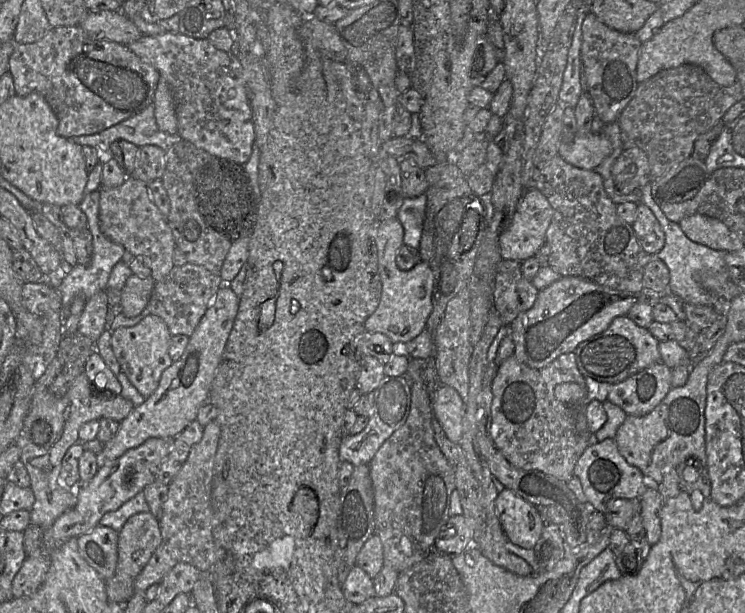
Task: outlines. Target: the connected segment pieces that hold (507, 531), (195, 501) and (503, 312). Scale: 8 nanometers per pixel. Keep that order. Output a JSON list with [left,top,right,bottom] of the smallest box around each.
[[494,489,544,549],[134,421,220,595],[491,260,537,325]]

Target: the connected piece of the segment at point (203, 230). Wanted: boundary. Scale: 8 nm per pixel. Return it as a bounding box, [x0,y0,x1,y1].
[161,139,233,274]

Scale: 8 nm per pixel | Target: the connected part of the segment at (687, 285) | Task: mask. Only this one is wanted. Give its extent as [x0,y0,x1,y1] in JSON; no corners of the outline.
[640,184,728,317]

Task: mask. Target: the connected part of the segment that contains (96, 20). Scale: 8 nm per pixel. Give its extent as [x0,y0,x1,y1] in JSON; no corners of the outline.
[79,7,144,45]

